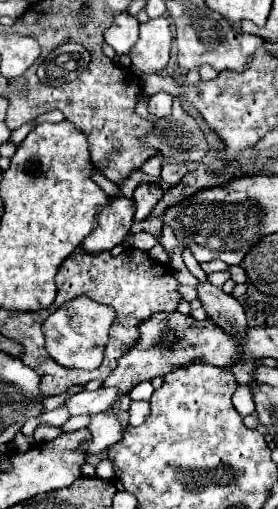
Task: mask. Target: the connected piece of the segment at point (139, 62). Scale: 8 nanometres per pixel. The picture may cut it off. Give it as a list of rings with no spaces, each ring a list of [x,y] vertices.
[[[160,16],[140,24],[140,38],[130,50],[132,66],[136,74],[152,74],[166,68],[170,58],[172,30],[170,20]]]

